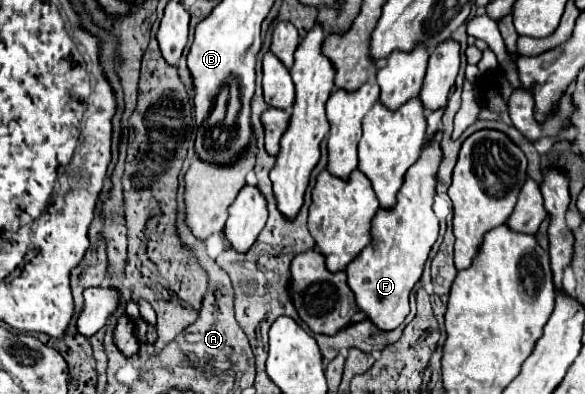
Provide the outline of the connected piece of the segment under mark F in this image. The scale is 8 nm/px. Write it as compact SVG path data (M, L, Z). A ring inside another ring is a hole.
M441 130L423 144L419 160L407 170L405 182L403 182L401 190L397 192L395 206L391 206L391 210L379 208L377 214L373 216L369 248L365 246L361 250L361 254L347 266L347 282L349 282L351 290L355 292L357 306L361 310L365 310L367 318L373 320L375 326L381 330L397 328L409 314L409 292L421 278L429 250L435 244L437 234L439 234L439 220L433 212L433 198L435 198L435 188L437 188L437 166L441 164L441 144L439 142L441 142Z

